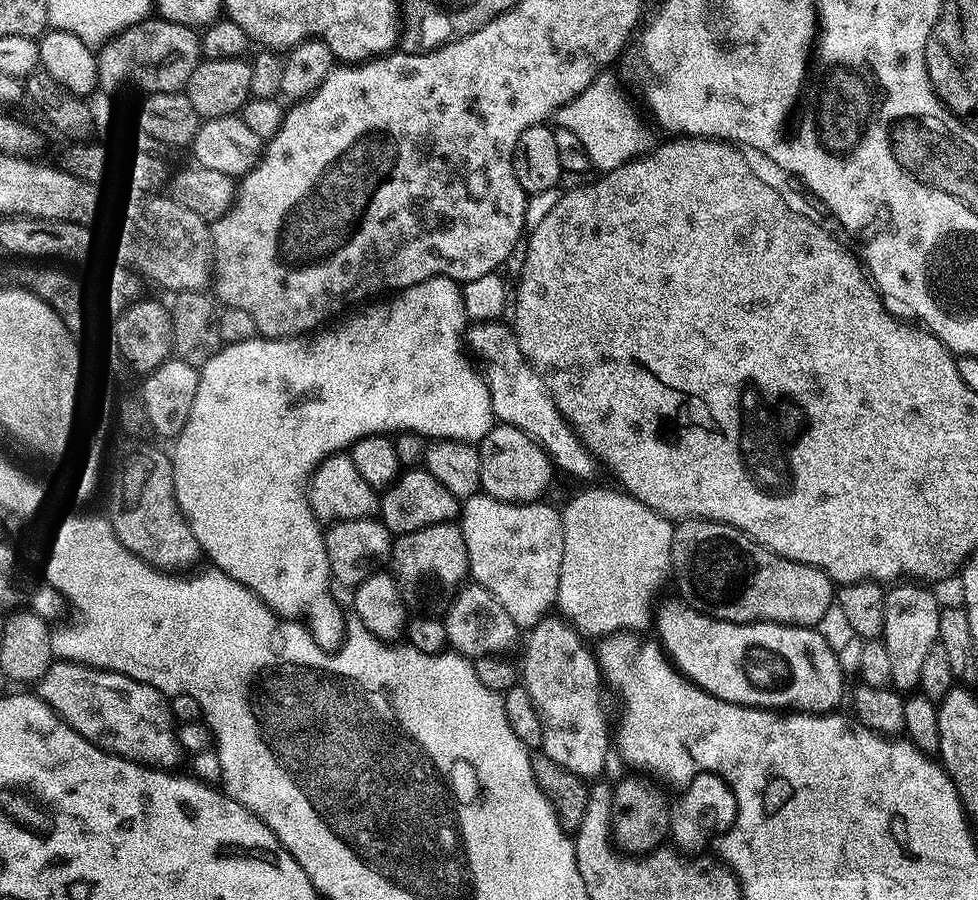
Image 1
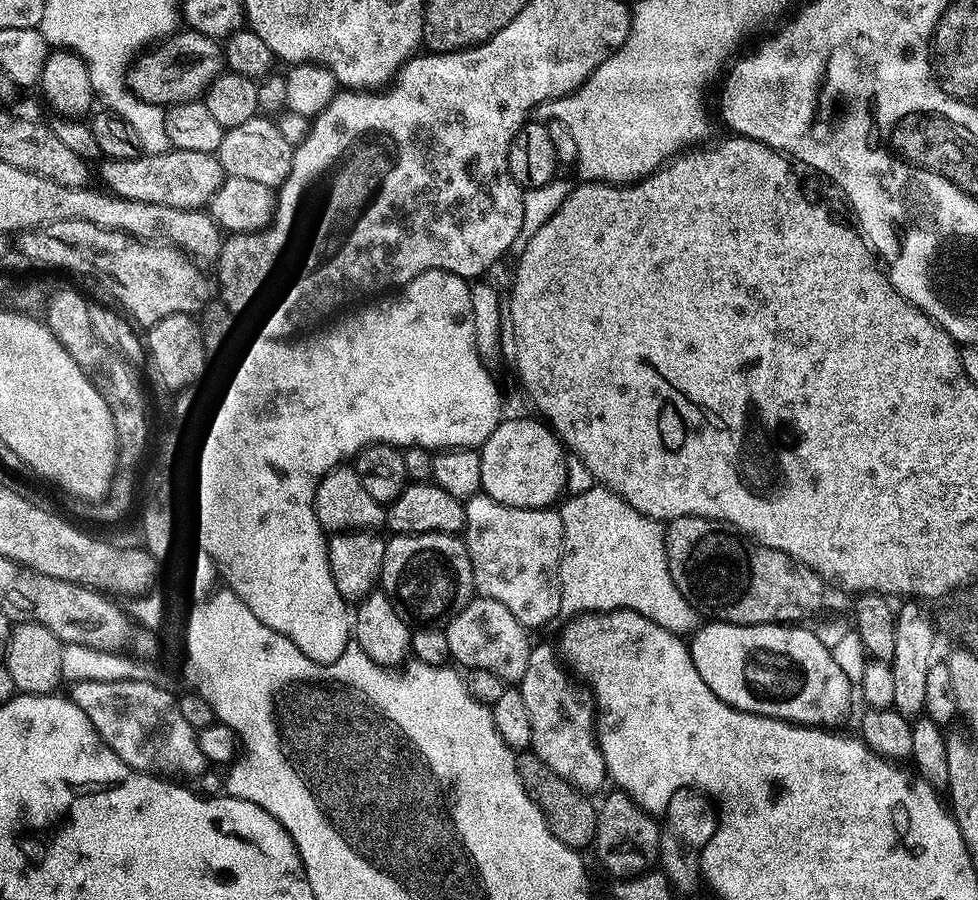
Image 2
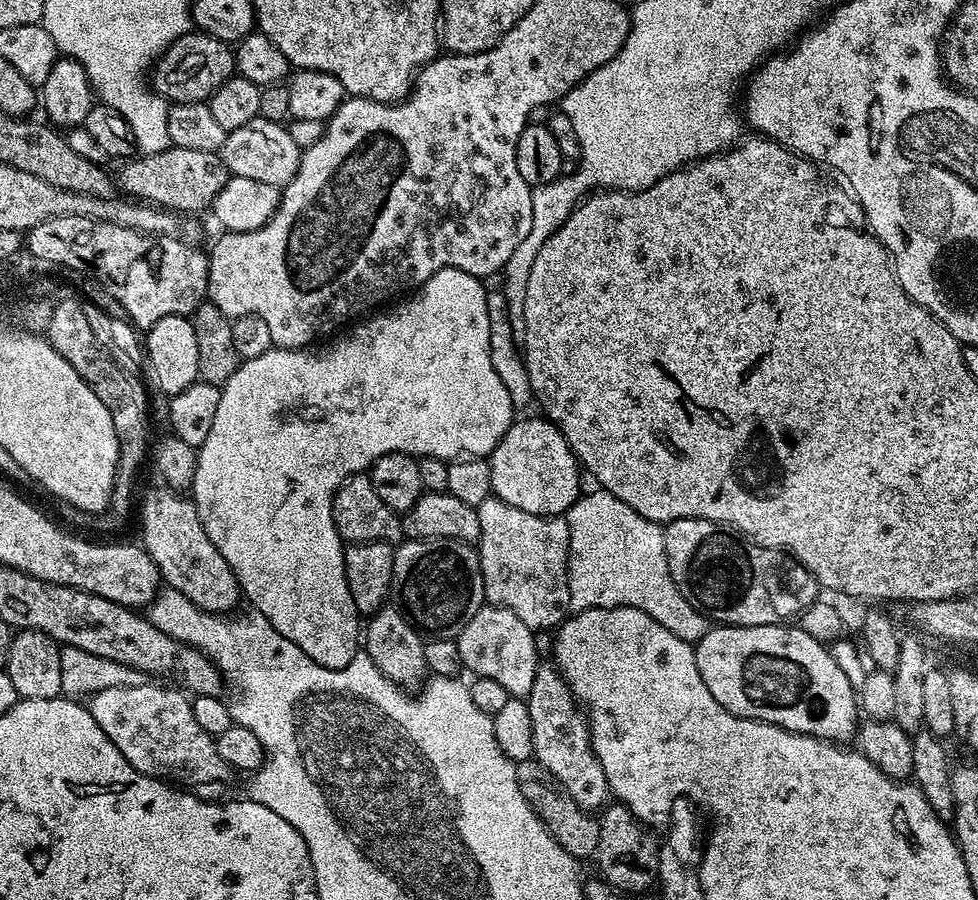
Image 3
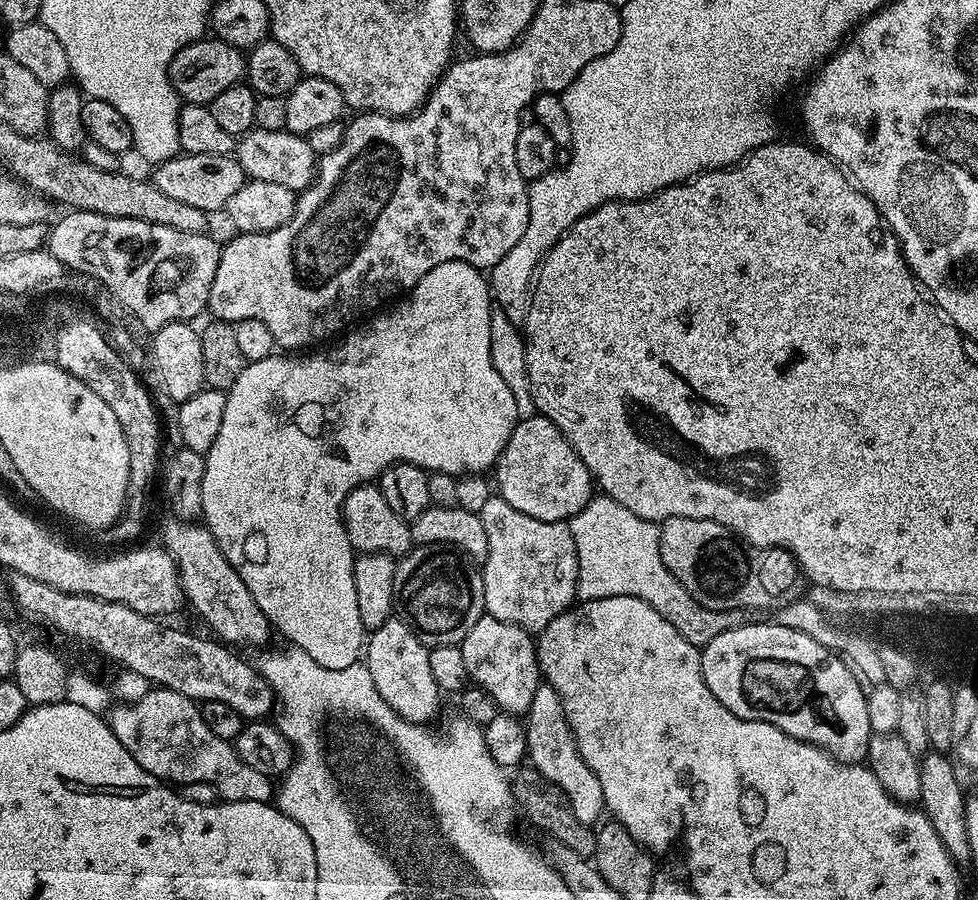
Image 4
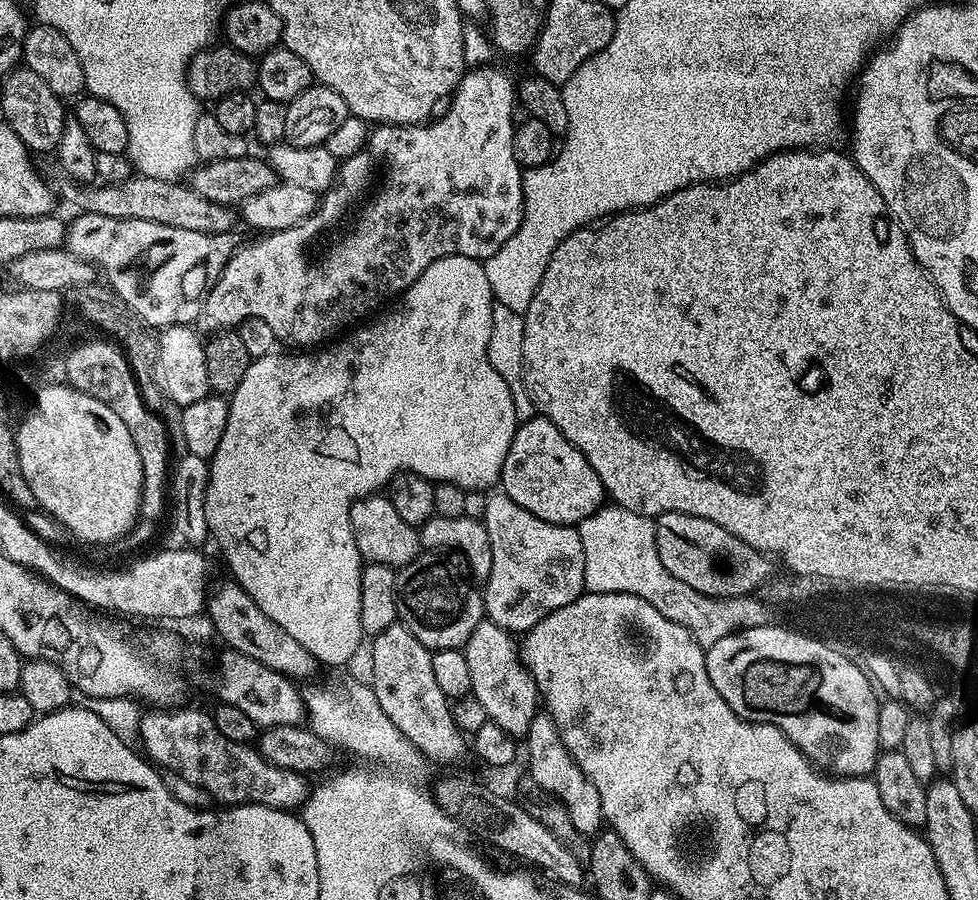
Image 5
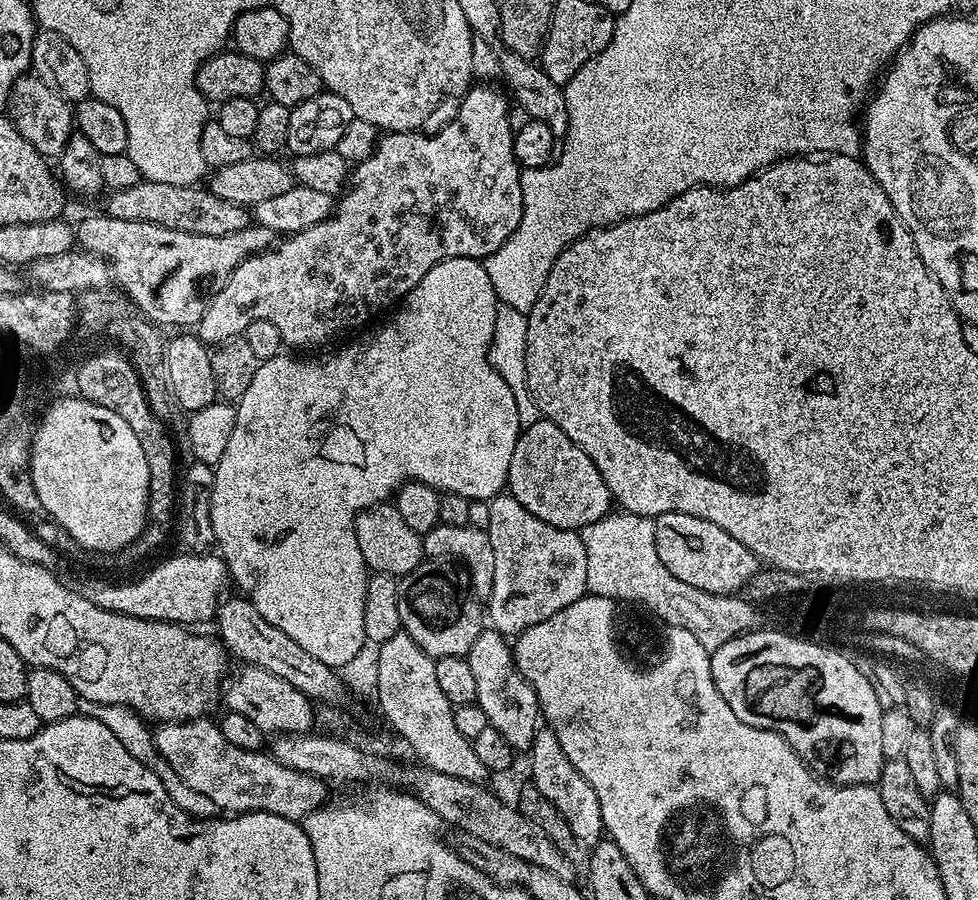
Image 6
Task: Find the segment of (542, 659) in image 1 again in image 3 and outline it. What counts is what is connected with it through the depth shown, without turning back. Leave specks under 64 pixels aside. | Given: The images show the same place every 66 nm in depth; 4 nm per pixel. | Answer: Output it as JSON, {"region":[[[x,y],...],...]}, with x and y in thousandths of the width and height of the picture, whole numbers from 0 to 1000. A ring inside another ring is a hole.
{"region":[[[549,741],[546,758],[542,762],[538,777],[542,789],[542,803],[546,807],[546,842],[548,846],[554,851],[558,851],[558,856],[562,856],[562,860],[566,860],[566,864],[571,864],[571,869],[577,872],[583,884],[591,891],[591,896],[602,900],[617,899],[624,889],[620,856],[616,856],[616,851],[607,838],[605,818],[601,813],[601,801],[594,783],[585,772],[585,768],[581,766],[581,759],[575,754],[567,741]]]}

